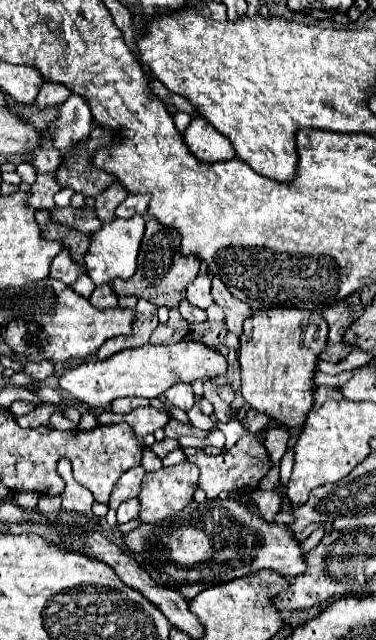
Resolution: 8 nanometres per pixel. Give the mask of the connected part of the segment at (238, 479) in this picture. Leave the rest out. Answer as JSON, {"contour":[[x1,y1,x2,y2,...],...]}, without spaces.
{"contour":[[249,410,247,416,241,422,243,422,247,434,233,448,229,448,227,452,223,452,219,456,207,456,202,449,193,447,183,448,187,460,193,462,193,464,197,464,199,470,201,470,199,488,203,488,209,498,213,498,213,496,217,498,217,494,223,492,223,490,227,490,227,492,239,492,239,494,251,494,253,490,257,490,261,478,271,468,271,460,269,460,269,454,267,454,265,446,259,444,259,440,255,438,255,432,265,430,269,426,269,418,265,414]]}

